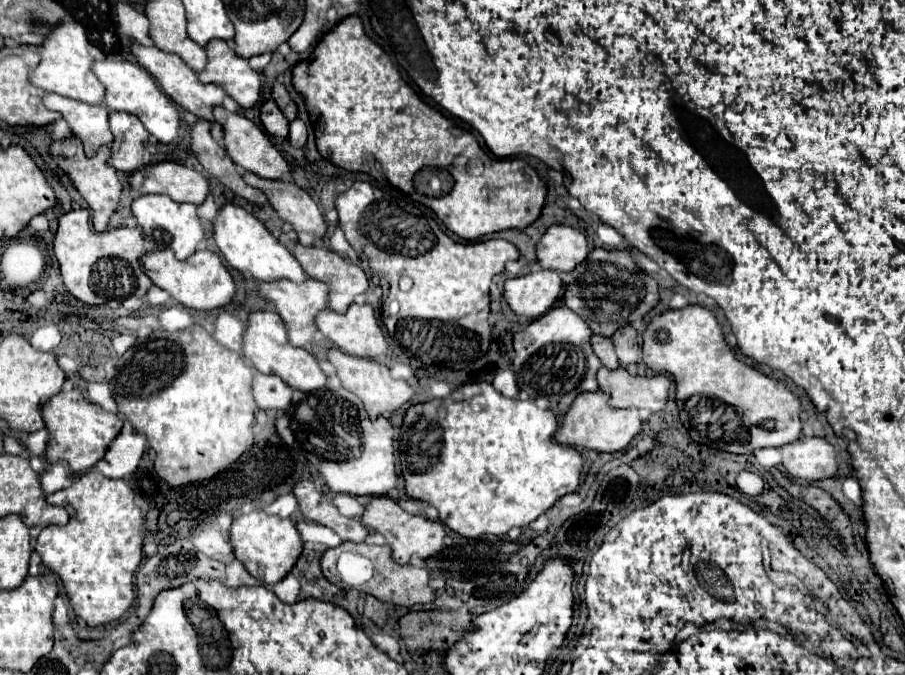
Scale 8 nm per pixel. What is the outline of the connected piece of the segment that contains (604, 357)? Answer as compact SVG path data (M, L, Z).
M592 335L592 347L594 347L594 353L600 357L604 367L608 367L608 369L620 367L612 339L606 339L606 337L600 337L600 335Z

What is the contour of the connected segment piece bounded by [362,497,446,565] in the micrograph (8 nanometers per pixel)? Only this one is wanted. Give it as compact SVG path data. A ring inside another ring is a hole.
M376 497L364 511L362 515L362 523L368 525L370 529L382 533L388 539L388 545L392 547L392 557L396 559L396 563L404 565L410 563L412 557L418 559L428 559L434 557L436 553L440 553L444 549L444 537L446 537L446 529L440 521L430 521L426 517L418 517L412 515L408 511L404 511L396 501L388 499L388 497Z

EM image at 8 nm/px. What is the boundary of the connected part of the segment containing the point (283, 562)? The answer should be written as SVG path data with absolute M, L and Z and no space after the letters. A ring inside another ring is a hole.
M258 509L250 513L242 513L232 521L230 543L236 559L242 561L246 571L258 581L264 581L268 585L274 585L280 579L284 579L302 553L302 539L296 529L296 523L288 517L282 519L278 515L268 515L266 511L258 511Z

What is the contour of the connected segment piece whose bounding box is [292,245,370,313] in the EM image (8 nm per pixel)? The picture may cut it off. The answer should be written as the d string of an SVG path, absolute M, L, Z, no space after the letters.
M294 247L294 257L300 261L308 277L318 279L330 287L330 309L344 313L348 305L354 303L354 297L368 291L368 277L360 265L346 261L334 251L320 247Z

